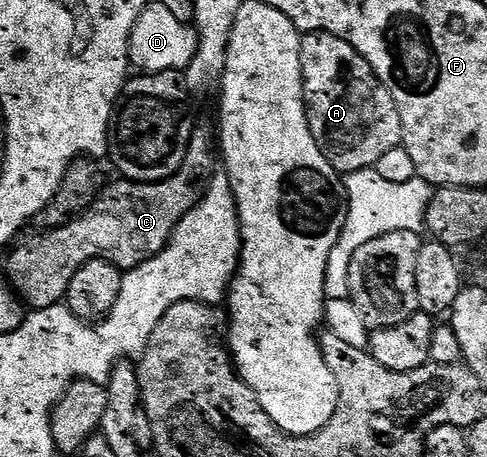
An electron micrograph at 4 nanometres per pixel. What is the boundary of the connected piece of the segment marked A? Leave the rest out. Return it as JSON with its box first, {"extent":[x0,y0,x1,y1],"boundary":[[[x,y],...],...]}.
{"extent":[300,33,404,175],"boundary":[[[305,33],[300,38],[300,62],[304,68],[304,110],[308,112],[308,126],[314,135],[314,143],[318,143],[322,155],[326,155],[326,159],[335,167],[337,173],[347,175],[349,173],[357,173],[363,169],[373,168],[382,155],[402,145],[404,139],[402,119],[400,118],[398,107],[390,95],[390,91],[386,91],[384,84],[374,75],[370,63],[366,63],[366,59],[362,59],[360,52],[350,43],[346,43],[346,39],[342,39],[338,35],[330,35],[329,33]]]}

